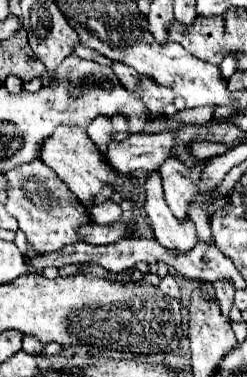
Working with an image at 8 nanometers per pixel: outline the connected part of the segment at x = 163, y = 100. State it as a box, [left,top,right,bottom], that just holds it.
[112,62,174,115]

